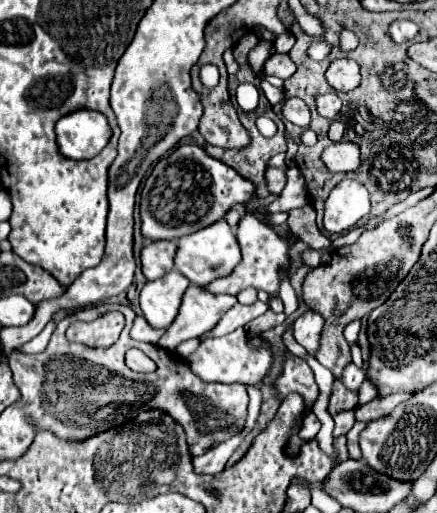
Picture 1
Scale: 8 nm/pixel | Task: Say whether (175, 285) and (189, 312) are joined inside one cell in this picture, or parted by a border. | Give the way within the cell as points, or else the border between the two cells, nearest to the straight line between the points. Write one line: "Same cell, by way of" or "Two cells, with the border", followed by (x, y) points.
Two cells, with the border (166, 329), (174, 322), (174, 319), (176, 319), (176, 317), (178, 316), (184, 293), (186, 292), (186, 289), (189, 287), (190, 283)

